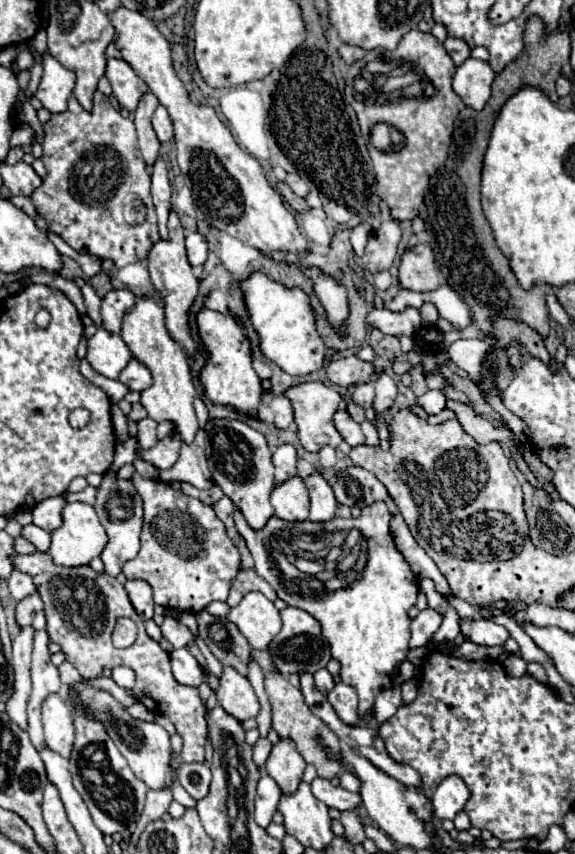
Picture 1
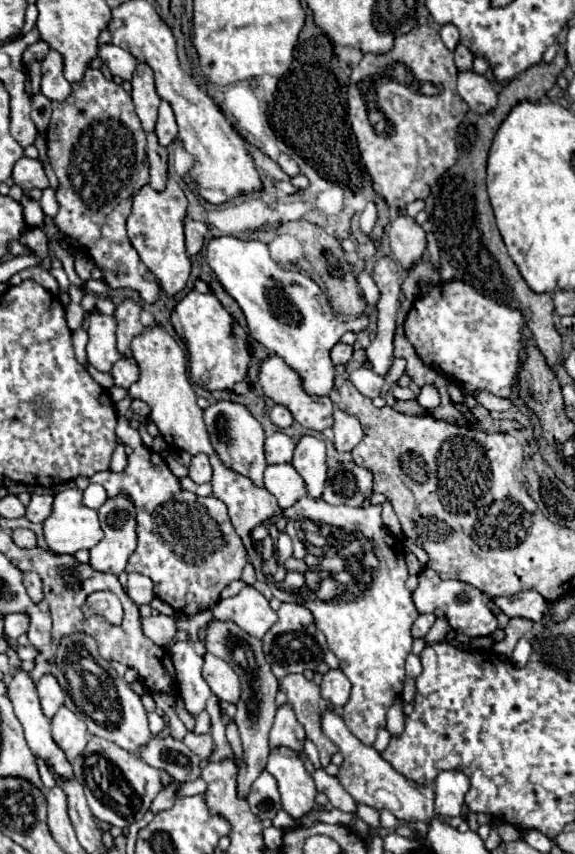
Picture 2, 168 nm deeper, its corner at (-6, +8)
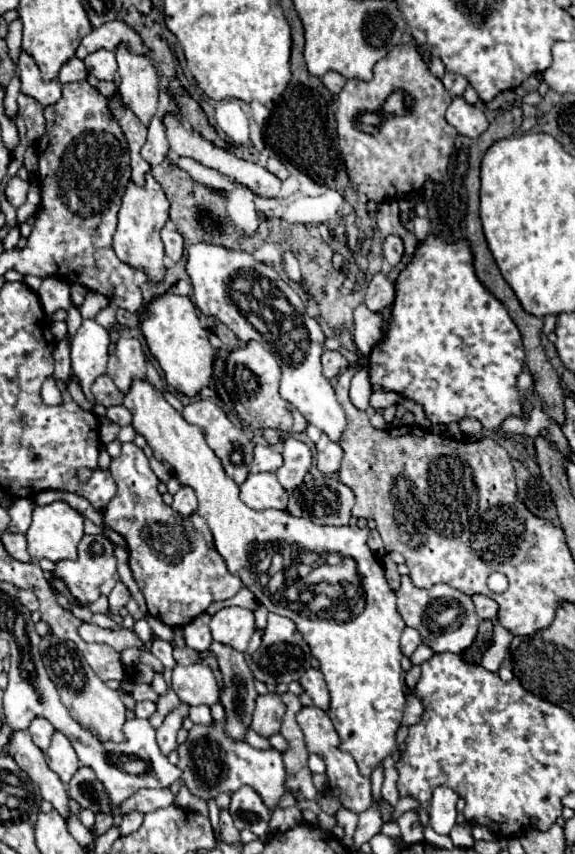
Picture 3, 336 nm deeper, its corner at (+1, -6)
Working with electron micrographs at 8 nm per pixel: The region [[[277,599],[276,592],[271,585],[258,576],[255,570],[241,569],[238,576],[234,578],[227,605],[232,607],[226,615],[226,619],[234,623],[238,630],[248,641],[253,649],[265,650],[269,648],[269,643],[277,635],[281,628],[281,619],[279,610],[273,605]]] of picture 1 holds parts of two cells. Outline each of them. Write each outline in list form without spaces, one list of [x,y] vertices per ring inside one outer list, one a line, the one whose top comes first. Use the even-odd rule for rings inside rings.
[[[241,569],[238,576],[234,578],[229,596],[225,602],[229,607],[238,606],[242,597],[249,592],[262,593],[272,602],[277,599],[276,592],[271,588],[271,585],[258,576],[255,570]]]
[[[246,593],[238,606],[232,607],[226,619],[234,623],[253,649],[265,650],[281,628],[279,610],[262,593]]]

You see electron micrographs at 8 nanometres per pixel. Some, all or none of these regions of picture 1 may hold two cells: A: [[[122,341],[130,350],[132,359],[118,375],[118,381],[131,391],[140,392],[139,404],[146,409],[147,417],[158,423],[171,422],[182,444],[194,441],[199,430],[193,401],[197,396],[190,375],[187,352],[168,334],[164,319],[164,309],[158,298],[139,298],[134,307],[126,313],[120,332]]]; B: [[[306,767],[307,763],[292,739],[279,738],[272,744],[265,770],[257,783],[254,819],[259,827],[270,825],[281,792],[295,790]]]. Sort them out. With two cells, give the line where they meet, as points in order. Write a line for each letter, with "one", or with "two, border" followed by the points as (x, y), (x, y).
A: two, border (132, 358), (138, 360), (147, 369), (151, 377), (149, 385), (138, 391)
B: two, border (263, 772), (277, 784), (281, 791)

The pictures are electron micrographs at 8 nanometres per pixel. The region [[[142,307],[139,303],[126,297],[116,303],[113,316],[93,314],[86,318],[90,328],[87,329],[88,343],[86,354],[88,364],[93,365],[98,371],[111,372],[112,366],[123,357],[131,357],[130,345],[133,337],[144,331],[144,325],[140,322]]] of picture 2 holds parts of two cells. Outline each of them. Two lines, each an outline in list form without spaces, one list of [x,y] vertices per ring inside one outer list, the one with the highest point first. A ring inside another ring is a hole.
[[[126,297],[116,303],[113,317],[117,322],[115,331],[117,339],[117,349],[126,357],[131,357],[130,345],[133,337],[144,331],[144,325],[140,322],[142,307],[139,303]]]
[[[93,314],[86,318],[90,326],[87,329],[86,345],[88,364],[93,365],[98,371],[111,372],[114,363],[125,357],[117,349],[117,322],[109,315]]]

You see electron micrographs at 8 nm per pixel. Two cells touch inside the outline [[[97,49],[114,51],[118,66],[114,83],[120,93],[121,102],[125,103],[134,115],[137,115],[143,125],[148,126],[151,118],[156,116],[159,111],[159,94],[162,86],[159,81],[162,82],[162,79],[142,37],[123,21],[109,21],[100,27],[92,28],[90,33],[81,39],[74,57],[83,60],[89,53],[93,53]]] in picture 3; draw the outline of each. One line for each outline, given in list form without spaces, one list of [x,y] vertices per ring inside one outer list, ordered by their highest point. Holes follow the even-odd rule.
[[[113,20],[103,23],[100,27],[92,28],[90,33],[81,39],[74,57],[83,60],[97,49],[114,51],[121,43],[125,43],[134,53],[150,56],[149,48],[132,27],[123,21]]]
[[[125,43],[114,50],[117,60],[116,84],[121,102],[125,103],[143,125],[159,111],[161,76],[151,56],[131,51]]]

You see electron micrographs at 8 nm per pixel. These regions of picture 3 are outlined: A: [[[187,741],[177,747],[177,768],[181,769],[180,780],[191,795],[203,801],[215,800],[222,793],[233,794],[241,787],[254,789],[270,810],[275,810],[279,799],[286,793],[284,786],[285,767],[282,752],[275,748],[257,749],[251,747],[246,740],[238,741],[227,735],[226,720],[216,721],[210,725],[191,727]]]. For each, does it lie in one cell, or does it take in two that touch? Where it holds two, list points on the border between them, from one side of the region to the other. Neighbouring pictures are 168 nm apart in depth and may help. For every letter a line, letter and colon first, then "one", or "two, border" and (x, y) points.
A: one

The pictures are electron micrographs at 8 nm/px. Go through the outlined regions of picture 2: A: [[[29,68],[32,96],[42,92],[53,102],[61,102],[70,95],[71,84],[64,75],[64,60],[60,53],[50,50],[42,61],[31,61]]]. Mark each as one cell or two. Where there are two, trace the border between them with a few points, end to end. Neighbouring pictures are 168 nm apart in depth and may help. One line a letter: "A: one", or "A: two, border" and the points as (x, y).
A: two, border (40, 61), (41, 76), (41, 91)

